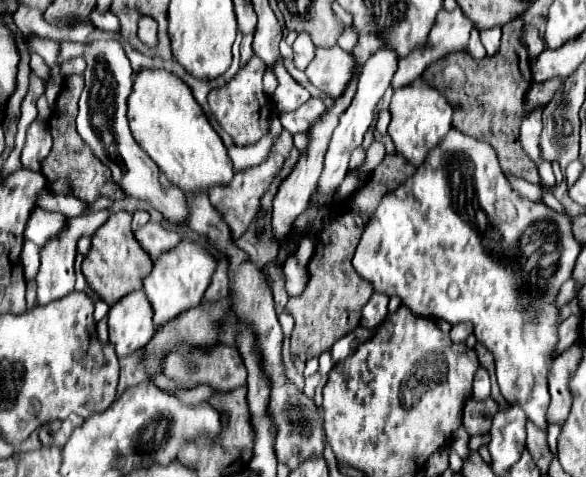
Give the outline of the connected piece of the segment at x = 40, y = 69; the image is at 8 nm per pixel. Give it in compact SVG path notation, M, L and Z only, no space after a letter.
M33 55L31 57L31 71L35 73L35 75L39 75L43 81L51 81L51 71L49 71L49 67L45 65L45 61L39 57L39 55Z

